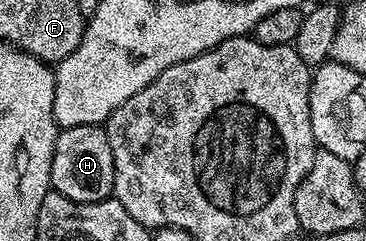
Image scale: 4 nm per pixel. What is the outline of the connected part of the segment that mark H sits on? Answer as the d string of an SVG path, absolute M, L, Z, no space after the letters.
M98 125L60 129L54 143L51 188L66 195L66 199L90 203L109 200L113 196L113 187L114 155L110 151L107 132Z

